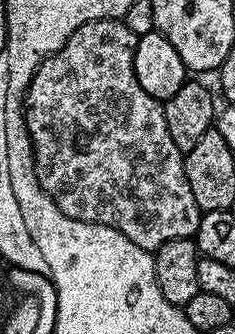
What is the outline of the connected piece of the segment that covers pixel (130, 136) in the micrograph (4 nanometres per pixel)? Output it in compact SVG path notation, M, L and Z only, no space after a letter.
M102 18L93 20L89 24L81 24L81 28L77 28L77 32L73 32L73 36L69 36L69 40L65 40L65 44L57 53L51 54L43 60L37 68L33 80L27 83L21 122L22 125L27 125L27 134L31 137L31 158L33 160L31 162L37 172L37 180L43 191L53 200L53 204L57 204L57 208L61 212L65 212L65 216L82 222L105 224L109 228L129 236L129 240L133 240L133 244L137 244L145 252L154 252L161 248L161 244L165 244L169 240L194 238L199 227L201 211L197 200L193 200L193 188L189 188L189 180L185 176L184 151L179 150L177 144L173 144L173 136L169 136L169 124L165 124L160 99L149 96L149 92L145 92L145 88L141 88L141 84L137 84L137 72L133 68L136 41L137 35L123 23L122 18Z

